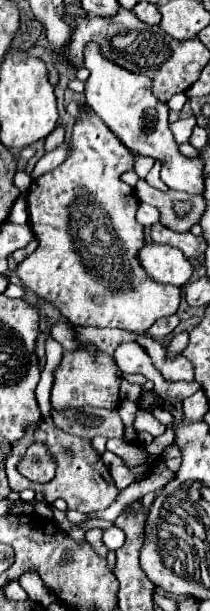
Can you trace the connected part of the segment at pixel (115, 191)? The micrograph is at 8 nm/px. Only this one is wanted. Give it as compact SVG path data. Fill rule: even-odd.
M86 106L86 114L82 116L82 118L78 118L76 120L76 124L74 124L74 130L72 130L72 138L70 138L70 142L72 142L72 152L70 152L70 156L58 166L58 168L54 168L54 170L50 170L50 172L46 172L46 174L42 174L40 178L36 178L34 182L32 182L32 186L30 186L30 192L28 192L28 210L30 210L30 228L32 228L32 232L40 238L40 246L24 260L24 262L20 262L18 264L18 268L16 268L16 274L18 274L18 278L24 282L24 286L28 288L28 290L32 290L32 292L36 292L38 296L42 296L42 298L46 298L46 300L50 300L60 312L62 312L62 316L72 324L72 326L98 326L98 328L120 328L120 330L128 330L128 332L134 332L136 334L136 342L140 344L140 346L144 346L144 350L146 350L146 354L152 358L152 364L156 366L156 370L164 376L164 380L166 382L178 382L178 380L184 380L184 378L194 378L194 366L192 366L192 362L188 362L188 358L184 358L182 354L180 356L176 356L176 358L168 358L168 352L166 352L166 346L162 344L162 342L158 342L158 340L154 340L154 338L150 338L148 336L148 330L150 330L150 326L158 320L158 318L162 318L162 316L170 316L170 314L174 314L176 310L178 310L178 304L180 304L180 288L176 288L176 286L172 286L172 284L158 284L158 282L154 282L152 278L148 278L148 274L144 272L144 268L140 266L140 262L138 262L138 258L136 258L136 252L144 246L144 228L136 222L136 218L134 218L134 214L136 214L136 208L138 208L138 200L136 200L136 196L134 196L134 190L128 186L128 184L124 184L122 180L120 180L120 176L124 174L124 172L128 172L128 170L132 170L132 164L134 164L134 156L132 156L132 152L130 150L126 150L126 146L108 130L108 126L104 126L104 122L100 122L100 118ZM96 202L106 202L106 212L96 204Z

